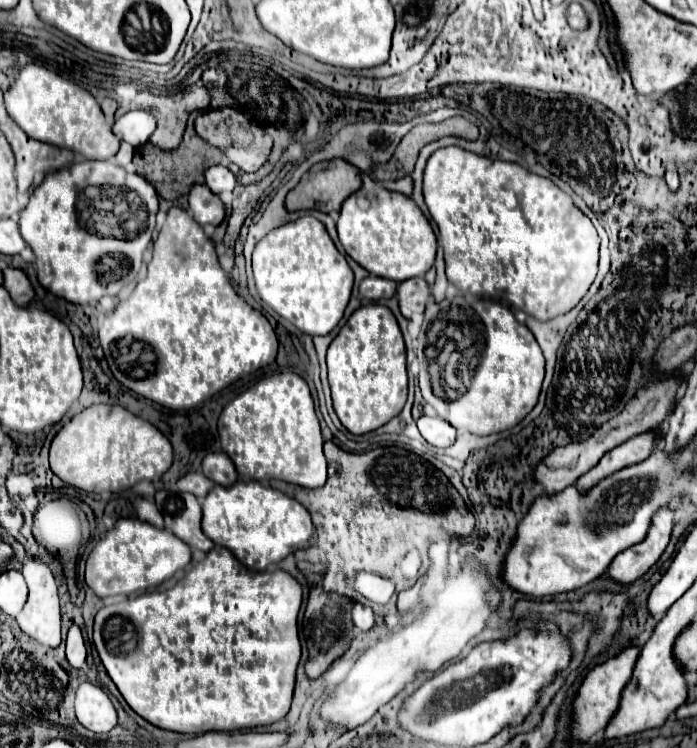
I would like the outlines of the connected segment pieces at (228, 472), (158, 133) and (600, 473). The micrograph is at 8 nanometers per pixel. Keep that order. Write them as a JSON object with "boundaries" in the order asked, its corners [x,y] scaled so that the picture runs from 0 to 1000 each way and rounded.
{"boundaries":[[[[301,606],[293,611],[290,616],[290,630],[298,640],[304,640],[313,648],[330,651],[339,646],[341,632],[336,619],[330,616],[330,611],[324,606]]],[[[273,114],[267,122],[253,127],[201,124],[198,143],[215,148],[227,162],[224,175],[215,180],[215,191],[230,199],[253,199],[261,189],[270,154],[278,146],[296,146],[298,138],[298,127],[287,122],[281,124],[281,114]]],[[[944,574],[944,587],[938,587],[935,576],[927,576],[927,579],[918,579],[895,592],[890,592],[887,598],[875,600],[858,616],[858,622],[852,622],[844,632],[838,632],[826,643],[829,651],[835,651],[835,656],[841,656],[841,651],[849,651],[852,646],[861,646],[864,640],[869,640],[869,635],[878,635],[881,630],[890,630],[892,624],[904,624],[910,619],[930,614],[935,608],[935,603],[944,600],[950,587],[953,587],[953,576]]]]}

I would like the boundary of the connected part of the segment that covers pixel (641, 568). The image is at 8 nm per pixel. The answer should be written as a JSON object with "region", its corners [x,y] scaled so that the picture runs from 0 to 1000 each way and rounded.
{"region":[[[947,680],[935,697],[935,705],[933,705],[927,721],[915,729],[901,731],[898,737],[892,737],[881,745],[881,750],[875,753],[875,761],[872,761],[872,771],[881,779],[907,782],[947,747],[947,742],[953,739],[953,734],[961,723],[964,691],[967,691],[964,683]]]}

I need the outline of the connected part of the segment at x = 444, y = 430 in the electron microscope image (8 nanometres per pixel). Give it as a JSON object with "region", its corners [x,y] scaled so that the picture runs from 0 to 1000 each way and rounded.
{"region":[[[605,555],[600,560],[600,574],[603,574],[603,582],[617,595],[626,595],[626,598],[646,598],[654,587],[654,574],[631,557]]]}

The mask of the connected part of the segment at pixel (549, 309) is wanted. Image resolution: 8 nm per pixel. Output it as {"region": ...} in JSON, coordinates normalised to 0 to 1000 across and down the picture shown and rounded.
{"region":[[[637,197],[623,202],[611,218],[608,269],[631,309],[640,370],[663,392],[723,397],[740,413],[772,429],[786,429],[824,413],[852,378],[861,317],[849,295],[783,237],[729,215],[709,215],[657,197]]]}

